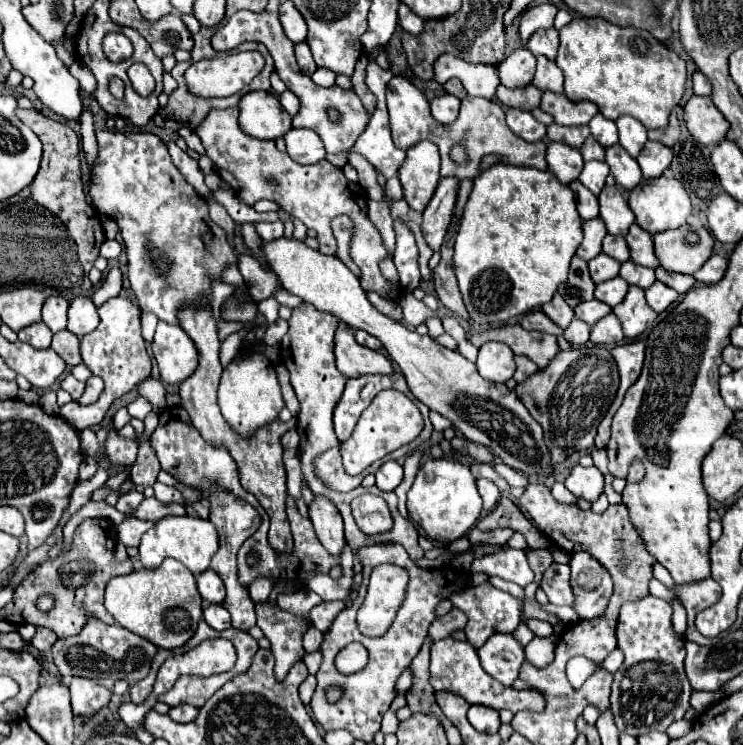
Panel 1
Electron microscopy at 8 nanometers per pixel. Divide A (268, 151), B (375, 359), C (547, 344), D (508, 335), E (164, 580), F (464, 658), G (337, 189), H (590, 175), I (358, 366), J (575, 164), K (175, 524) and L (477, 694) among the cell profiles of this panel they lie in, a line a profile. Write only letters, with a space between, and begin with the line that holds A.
A G
B I
C D
E
F L
H
J
K

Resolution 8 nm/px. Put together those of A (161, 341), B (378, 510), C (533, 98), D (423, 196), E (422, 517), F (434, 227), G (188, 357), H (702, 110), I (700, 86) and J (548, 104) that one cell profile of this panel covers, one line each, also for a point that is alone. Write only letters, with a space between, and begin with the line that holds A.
A G
B
C
D
E
F
H
I
J

